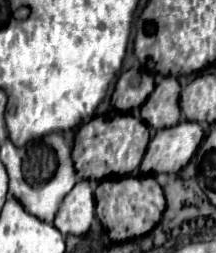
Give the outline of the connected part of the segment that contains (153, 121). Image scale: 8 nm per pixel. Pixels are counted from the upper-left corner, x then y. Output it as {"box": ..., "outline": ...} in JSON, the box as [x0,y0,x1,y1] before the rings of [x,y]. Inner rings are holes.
{"box":[141,76,179,128],"outline":[[[173,76],[163,78],[147,102],[141,106],[141,118],[151,128],[169,128],[179,122],[179,82]]]}

